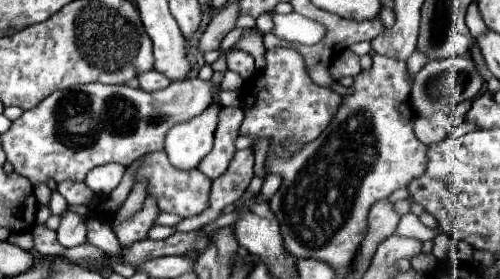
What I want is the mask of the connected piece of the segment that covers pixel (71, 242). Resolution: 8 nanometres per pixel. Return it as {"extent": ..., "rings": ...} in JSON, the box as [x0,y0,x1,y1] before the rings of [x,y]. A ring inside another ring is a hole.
{"extent":[58,212,86,248],"rings":[[[66,212],[62,216],[60,228],[58,228],[58,242],[64,248],[74,248],[78,244],[86,242],[86,224],[84,218],[80,218],[74,212]]]}

